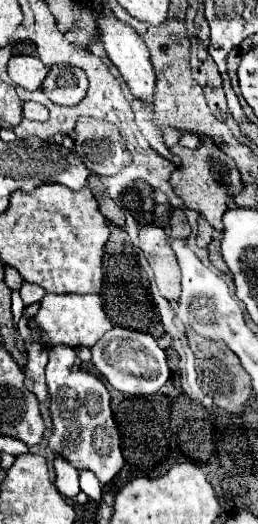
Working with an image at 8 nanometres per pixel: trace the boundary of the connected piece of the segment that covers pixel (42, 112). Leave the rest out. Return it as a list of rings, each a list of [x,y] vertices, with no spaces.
[[[24,102],[22,104],[22,116],[30,118],[30,120],[38,120],[44,122],[48,118],[48,108],[38,104],[38,102]]]

